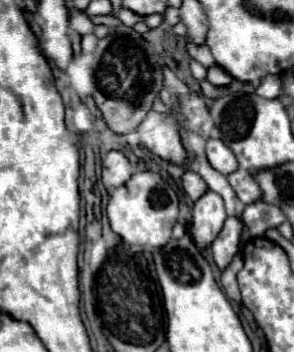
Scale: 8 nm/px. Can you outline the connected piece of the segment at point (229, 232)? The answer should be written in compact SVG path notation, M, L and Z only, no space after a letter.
M228 217L220 235L216 237L216 241L210 247L216 265L220 269L226 269L232 261L232 257L236 255L238 247L240 247L240 235L242 235L242 223L236 217Z

